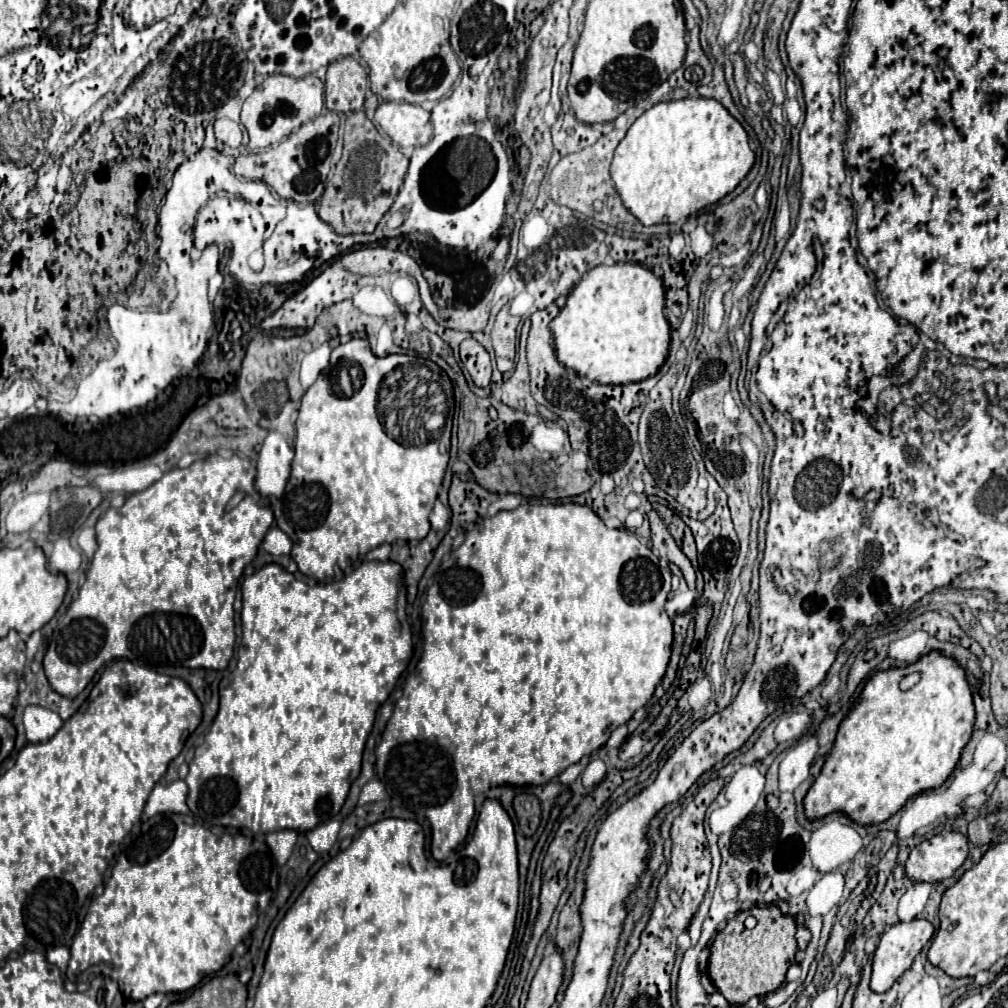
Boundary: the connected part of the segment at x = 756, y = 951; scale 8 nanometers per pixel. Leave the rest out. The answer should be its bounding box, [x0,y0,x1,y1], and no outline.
[708,905,796,1005]

